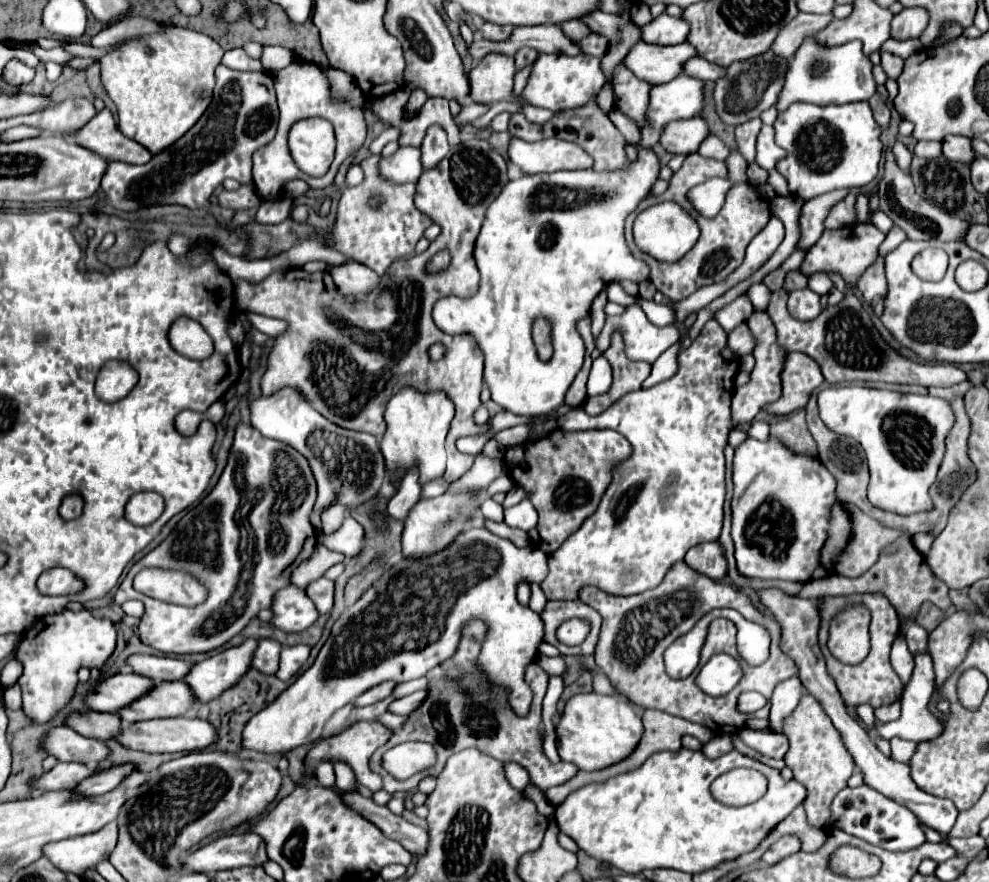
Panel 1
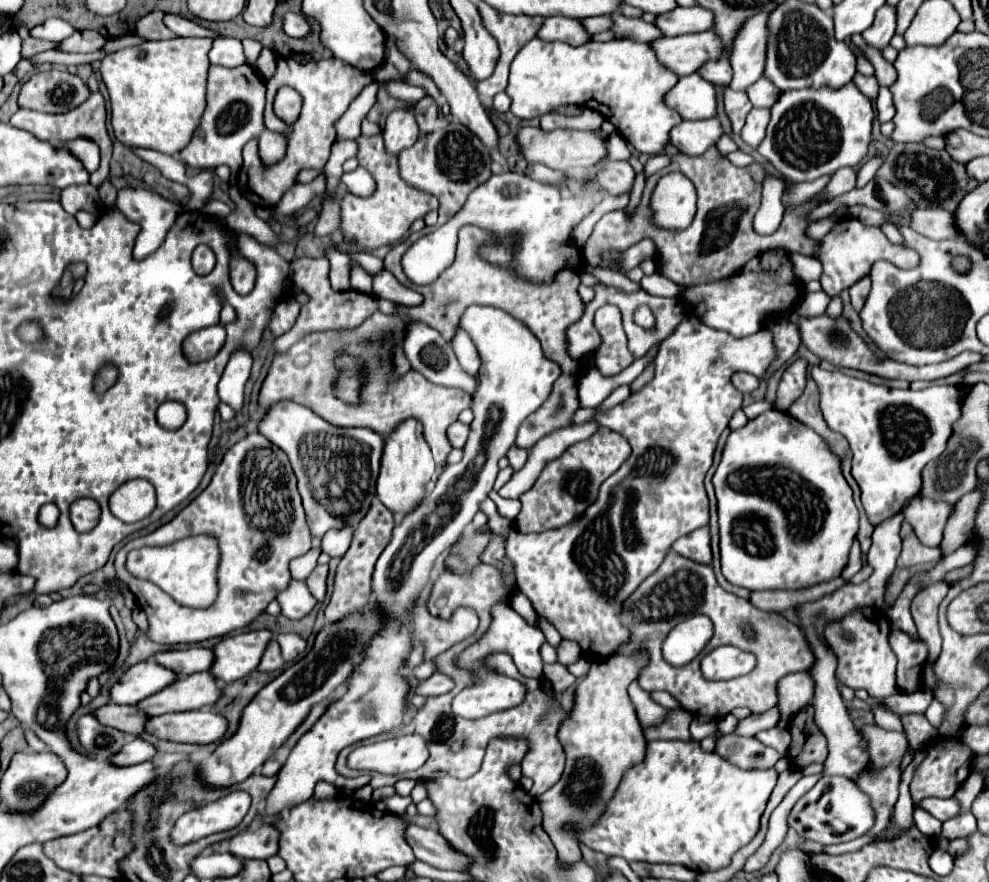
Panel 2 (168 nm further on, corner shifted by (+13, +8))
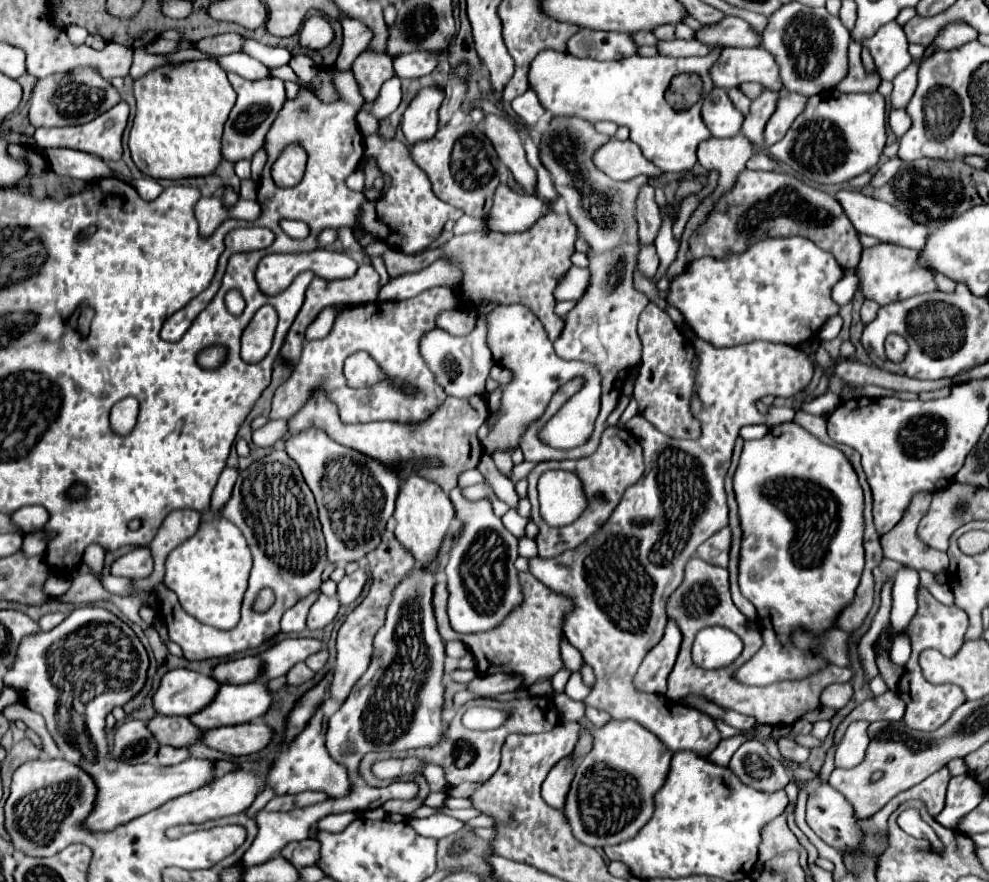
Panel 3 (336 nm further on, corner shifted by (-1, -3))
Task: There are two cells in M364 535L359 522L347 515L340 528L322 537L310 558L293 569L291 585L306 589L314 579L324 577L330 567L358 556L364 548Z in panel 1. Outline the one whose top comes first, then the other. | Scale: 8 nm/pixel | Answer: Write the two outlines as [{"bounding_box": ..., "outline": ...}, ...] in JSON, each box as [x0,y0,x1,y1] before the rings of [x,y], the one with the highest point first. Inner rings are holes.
[{"bounding_box":[319,515,364,561],"outline":[[[347,515],[340,528],[321,538],[319,544],[343,554],[346,561],[358,556],[364,548],[364,528],[351,515]]]},{"bounding_box":[291,543,346,589],"outline":[[[318,543],[310,558],[293,569],[291,585],[306,589],[308,584],[313,582],[314,579],[324,577],[324,573],[330,567],[345,561],[346,559],[343,554],[330,550],[326,546]]]}]

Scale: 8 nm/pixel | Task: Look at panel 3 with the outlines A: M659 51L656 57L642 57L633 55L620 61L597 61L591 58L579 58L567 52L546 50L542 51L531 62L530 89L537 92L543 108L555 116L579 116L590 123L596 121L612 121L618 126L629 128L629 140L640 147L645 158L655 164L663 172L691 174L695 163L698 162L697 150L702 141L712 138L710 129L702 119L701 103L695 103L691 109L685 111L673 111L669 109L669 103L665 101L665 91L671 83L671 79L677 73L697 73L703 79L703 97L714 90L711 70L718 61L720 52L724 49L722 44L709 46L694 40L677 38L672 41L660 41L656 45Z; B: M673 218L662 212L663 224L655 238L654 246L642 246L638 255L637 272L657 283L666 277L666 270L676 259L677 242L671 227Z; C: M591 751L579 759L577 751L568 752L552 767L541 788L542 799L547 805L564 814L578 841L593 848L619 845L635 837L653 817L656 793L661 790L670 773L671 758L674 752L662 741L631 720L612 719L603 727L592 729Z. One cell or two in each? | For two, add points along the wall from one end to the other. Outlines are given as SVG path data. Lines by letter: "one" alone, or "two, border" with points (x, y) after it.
A: two, border (712, 46), (702, 56), (675, 57), (659, 54)
B: two, border (654, 246), (659, 266), (652, 278)
C: two, border (579, 759), (565, 797), (564, 813)

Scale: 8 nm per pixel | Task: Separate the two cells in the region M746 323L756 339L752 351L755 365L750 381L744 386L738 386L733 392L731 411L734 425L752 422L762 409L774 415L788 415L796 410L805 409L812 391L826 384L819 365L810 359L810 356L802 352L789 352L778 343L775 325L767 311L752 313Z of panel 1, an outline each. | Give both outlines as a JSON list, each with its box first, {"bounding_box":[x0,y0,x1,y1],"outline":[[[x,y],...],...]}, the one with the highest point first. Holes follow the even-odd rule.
[{"bounding_box":[731,311,789,426],"outline":[[[767,311],[752,313],[746,323],[756,339],[755,348],[752,351],[755,365],[749,379],[750,381],[744,384],[744,386],[738,386],[733,392],[731,411],[735,426],[740,425],[740,423],[752,422],[757,414],[768,404],[780,399],[783,388],[781,375],[786,357],[789,354],[789,351],[778,343],[775,325],[769,315],[767,315]]]},{"bounding_box":[764,351,826,415],"outline":[[[796,351],[787,355],[781,379],[783,388],[780,399],[764,408],[774,415],[788,415],[805,409],[812,391],[826,384],[816,361]]]}]

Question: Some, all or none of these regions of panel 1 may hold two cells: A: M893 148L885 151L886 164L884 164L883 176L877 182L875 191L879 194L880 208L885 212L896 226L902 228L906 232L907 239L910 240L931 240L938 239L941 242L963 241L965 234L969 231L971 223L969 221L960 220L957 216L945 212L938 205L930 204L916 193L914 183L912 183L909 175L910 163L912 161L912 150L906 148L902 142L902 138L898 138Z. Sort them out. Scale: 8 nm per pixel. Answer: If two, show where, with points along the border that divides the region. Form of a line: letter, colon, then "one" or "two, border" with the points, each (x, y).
A: two, border (892, 148), (896, 163), (908, 171)

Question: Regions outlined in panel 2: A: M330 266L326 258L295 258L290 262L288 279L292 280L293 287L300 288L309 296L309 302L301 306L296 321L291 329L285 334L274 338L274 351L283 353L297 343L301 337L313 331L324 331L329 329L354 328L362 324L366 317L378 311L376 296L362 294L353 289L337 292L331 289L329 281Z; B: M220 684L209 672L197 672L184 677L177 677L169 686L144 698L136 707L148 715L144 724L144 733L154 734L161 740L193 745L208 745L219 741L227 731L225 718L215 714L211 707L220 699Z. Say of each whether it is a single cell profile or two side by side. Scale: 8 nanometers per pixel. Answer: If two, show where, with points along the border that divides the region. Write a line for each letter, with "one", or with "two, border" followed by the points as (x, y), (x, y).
A: one
B: two, border (210, 708), (204, 707), (148, 716)

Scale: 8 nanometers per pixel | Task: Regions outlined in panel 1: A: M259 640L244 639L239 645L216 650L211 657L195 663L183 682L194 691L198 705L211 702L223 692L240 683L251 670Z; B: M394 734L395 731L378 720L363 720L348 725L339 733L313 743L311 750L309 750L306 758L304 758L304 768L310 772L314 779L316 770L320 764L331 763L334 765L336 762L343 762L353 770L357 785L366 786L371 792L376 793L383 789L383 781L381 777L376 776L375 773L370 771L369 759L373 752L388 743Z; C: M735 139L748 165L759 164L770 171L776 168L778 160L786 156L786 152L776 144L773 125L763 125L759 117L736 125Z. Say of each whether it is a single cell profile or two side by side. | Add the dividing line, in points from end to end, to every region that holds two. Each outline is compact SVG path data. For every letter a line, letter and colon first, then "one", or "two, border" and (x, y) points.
A: one
B: one
C: two, border (763, 125), (755, 139), (755, 162)

